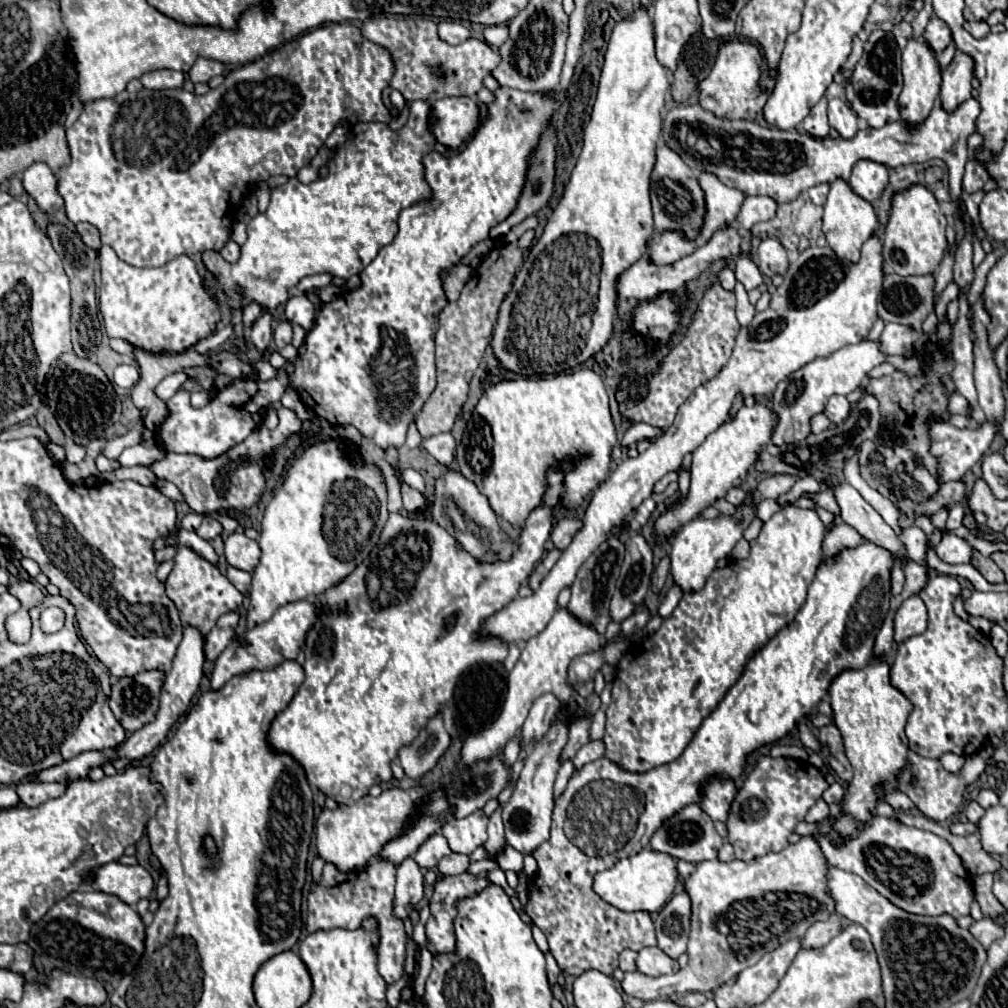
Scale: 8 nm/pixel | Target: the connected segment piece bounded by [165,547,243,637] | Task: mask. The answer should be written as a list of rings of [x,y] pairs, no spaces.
[[[181,547],[173,557],[173,563],[175,565],[165,581],[165,591],[167,591],[167,597],[179,609],[179,617],[183,625],[199,629],[199,633],[205,637],[215,627],[221,615],[229,611],[237,611],[241,607],[243,595],[235,589],[235,585],[231,585],[231,581],[225,575],[221,575],[221,571],[215,565],[205,561],[193,549]]]

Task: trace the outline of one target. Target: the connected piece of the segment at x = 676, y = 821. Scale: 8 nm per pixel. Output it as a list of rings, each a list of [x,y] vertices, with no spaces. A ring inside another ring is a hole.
[[[687,805],[683,811],[679,811],[677,815],[673,815],[671,819],[667,819],[661,825],[661,829],[651,837],[649,845],[651,845],[651,849],[669,853],[677,859],[699,863],[699,861],[707,861],[707,859],[717,859],[717,851],[721,849],[723,841],[721,841],[719,833],[715,831],[711,817],[699,805]]]

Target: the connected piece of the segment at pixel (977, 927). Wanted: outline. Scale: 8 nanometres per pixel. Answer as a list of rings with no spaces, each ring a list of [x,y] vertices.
[[[985,915],[981,921],[973,923],[973,925],[969,927],[969,931],[971,931],[971,933],[975,935],[975,939],[981,941],[983,947],[987,949],[995,939],[1001,939],[1001,937],[1003,937],[1005,927],[999,925],[999,923],[995,923],[995,919],[991,919],[989,915]]]

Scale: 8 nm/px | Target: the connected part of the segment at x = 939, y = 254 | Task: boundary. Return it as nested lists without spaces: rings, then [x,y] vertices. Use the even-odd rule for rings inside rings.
[[[913,185],[907,191],[897,193],[893,197],[891,217],[889,217],[889,223],[883,233],[885,265],[893,273],[903,275],[903,277],[935,273],[937,265],[941,263],[941,259],[947,251],[945,227],[947,227],[947,219],[939,211],[937,199],[923,185]]]

